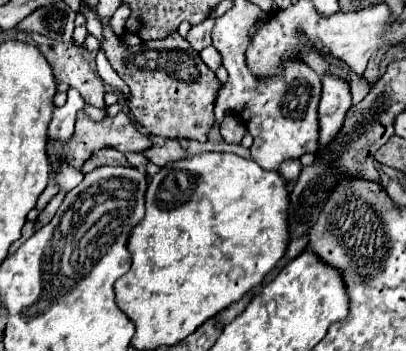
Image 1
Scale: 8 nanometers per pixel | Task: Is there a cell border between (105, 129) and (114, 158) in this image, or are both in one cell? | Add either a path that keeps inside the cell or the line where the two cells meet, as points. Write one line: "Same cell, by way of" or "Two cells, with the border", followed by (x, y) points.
Two cells, with the border (80, 169), (82, 164), (92, 157), (94, 152), (101, 150), (104, 146), (113, 146), (120, 152), (125, 153)

